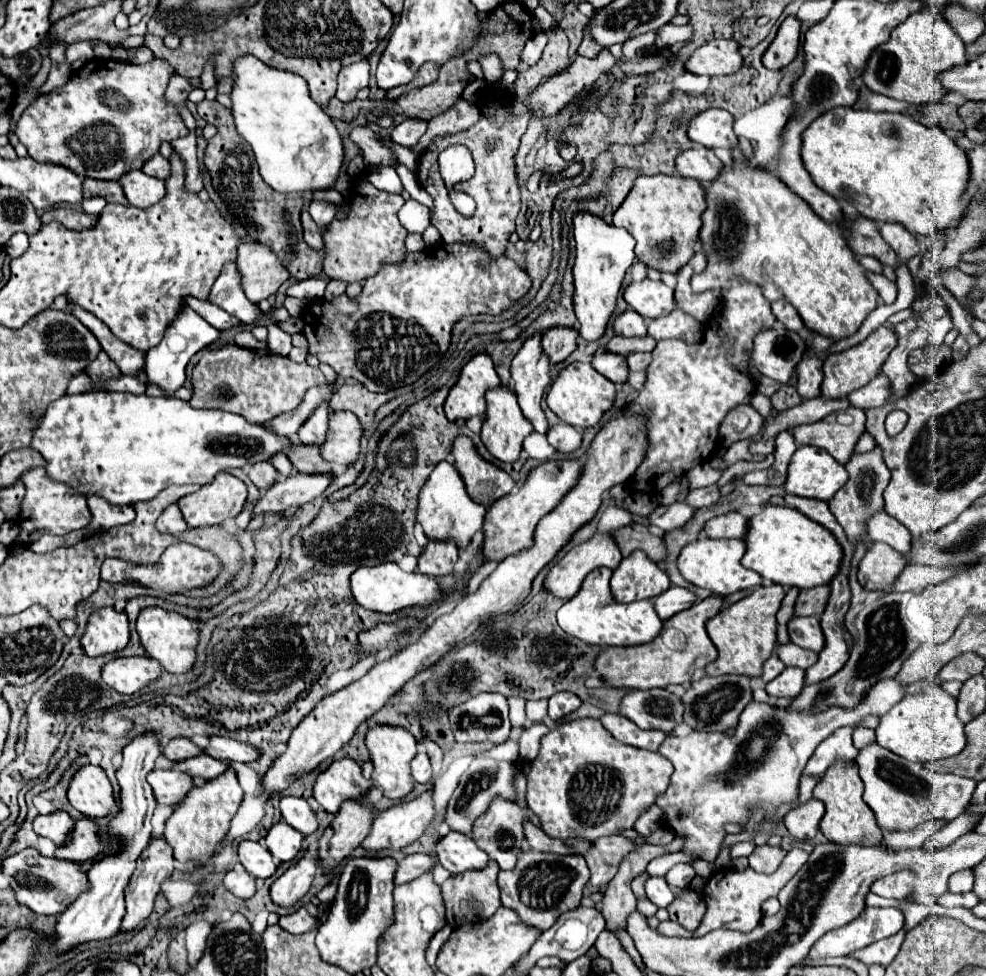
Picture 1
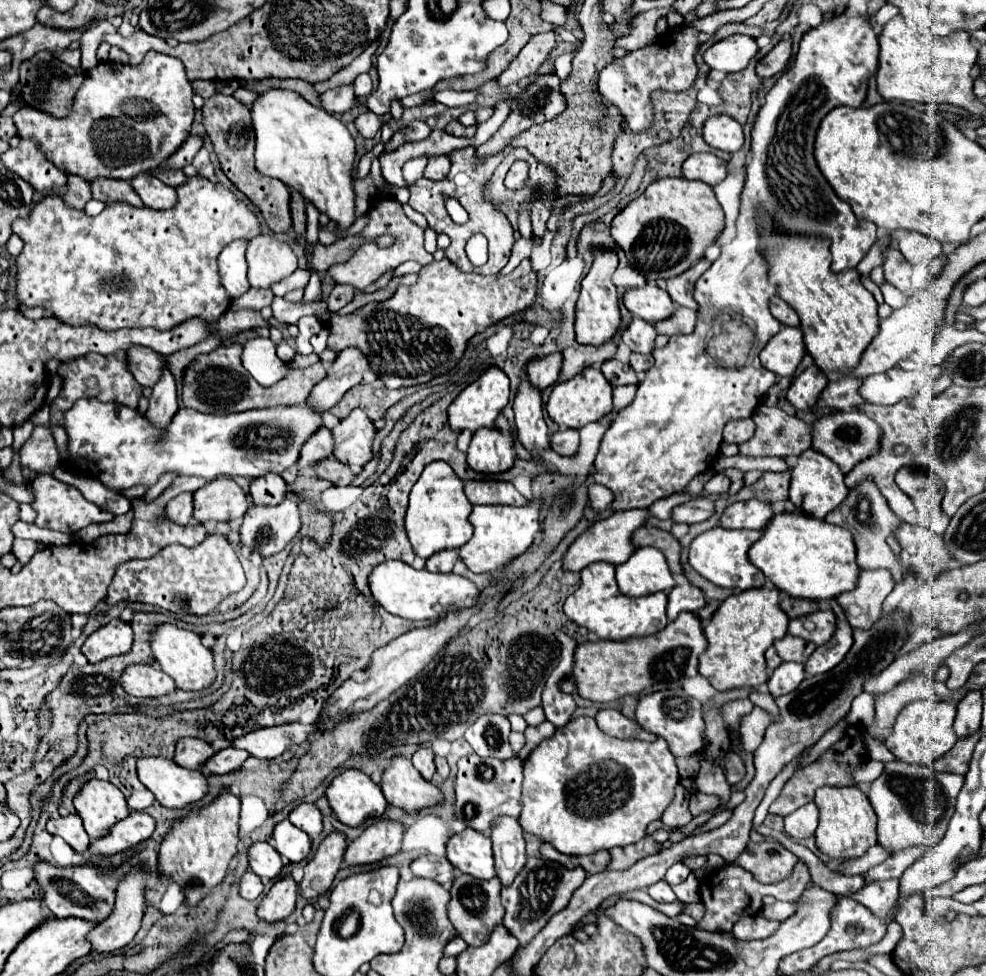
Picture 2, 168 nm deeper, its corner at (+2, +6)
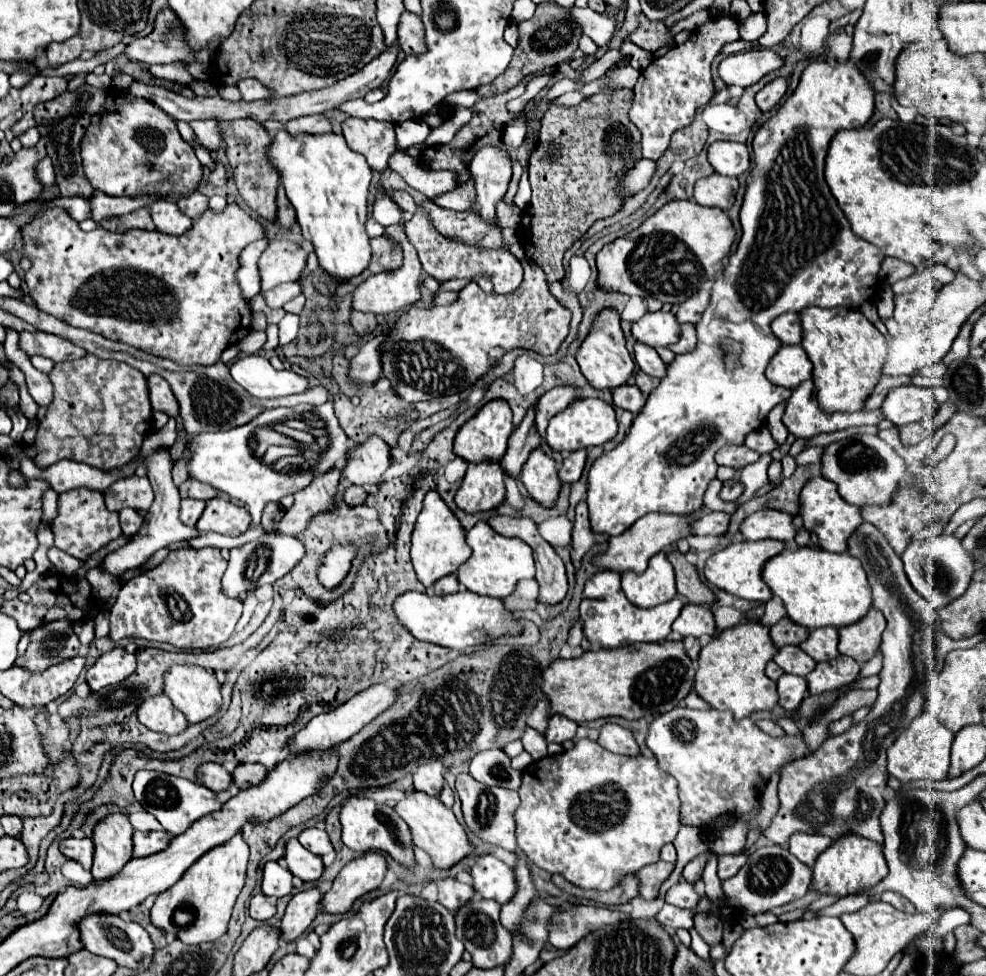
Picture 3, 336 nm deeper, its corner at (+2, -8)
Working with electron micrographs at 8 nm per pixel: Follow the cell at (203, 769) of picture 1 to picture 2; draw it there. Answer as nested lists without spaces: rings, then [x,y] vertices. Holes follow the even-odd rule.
[[[227,747],[223,751],[219,751],[217,755],[213,755],[203,767],[209,769],[215,775],[223,775],[223,773],[231,773],[237,771],[245,759],[249,757],[249,753],[245,753],[243,749],[235,749],[235,747]]]

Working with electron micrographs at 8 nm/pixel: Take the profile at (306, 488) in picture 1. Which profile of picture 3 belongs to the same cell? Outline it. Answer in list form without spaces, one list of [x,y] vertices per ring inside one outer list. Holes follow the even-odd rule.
[[[265,533],[257,541],[231,549],[229,567],[223,575],[223,591],[229,597],[239,597],[249,587],[259,587],[263,583],[275,583],[275,579],[281,579],[283,575],[287,575],[301,561],[303,555],[305,555],[303,541],[289,537],[289,535],[281,535],[281,533]]]

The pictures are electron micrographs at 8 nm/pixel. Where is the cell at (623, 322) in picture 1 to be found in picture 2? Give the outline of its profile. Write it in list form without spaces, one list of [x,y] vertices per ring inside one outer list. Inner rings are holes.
[[[633,319],[631,325],[625,329],[623,333],[623,343],[635,351],[635,353],[653,353],[655,349],[655,327],[647,321],[641,321],[641,319]]]

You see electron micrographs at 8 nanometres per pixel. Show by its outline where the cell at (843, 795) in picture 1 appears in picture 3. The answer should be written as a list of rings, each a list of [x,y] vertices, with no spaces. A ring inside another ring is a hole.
[[[853,833],[833,839],[833,843],[817,857],[813,865],[813,885],[823,893],[841,897],[857,893],[859,887],[869,887],[885,875],[887,875],[887,863],[883,857],[881,843]]]

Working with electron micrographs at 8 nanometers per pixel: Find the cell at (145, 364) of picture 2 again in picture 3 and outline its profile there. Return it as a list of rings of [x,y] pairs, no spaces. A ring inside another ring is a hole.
[[[149,375],[147,383],[149,383],[151,407],[155,411],[165,411],[165,413],[177,417],[179,415],[179,405],[177,405],[177,399],[175,399],[169,383],[161,375]]]

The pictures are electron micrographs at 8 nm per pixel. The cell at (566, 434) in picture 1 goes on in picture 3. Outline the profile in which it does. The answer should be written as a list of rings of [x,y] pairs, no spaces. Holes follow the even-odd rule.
[[[579,449],[579,451],[569,453],[569,455],[563,459],[563,465],[561,465],[561,469],[559,469],[561,481],[565,481],[565,483],[575,483],[575,481],[581,477],[581,473],[583,473],[585,459],[587,459],[587,449]]]

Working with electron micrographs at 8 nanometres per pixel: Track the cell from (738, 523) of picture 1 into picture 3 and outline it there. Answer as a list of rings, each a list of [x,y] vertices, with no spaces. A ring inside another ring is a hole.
[[[761,509],[749,515],[741,523],[739,531],[745,541],[777,539],[783,543],[793,543],[793,537],[795,537],[793,517],[785,515],[783,511],[773,511],[773,509]]]

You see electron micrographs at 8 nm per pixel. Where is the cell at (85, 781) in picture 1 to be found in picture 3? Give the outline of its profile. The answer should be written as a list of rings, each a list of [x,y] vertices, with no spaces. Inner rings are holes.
[[[109,813],[93,829],[93,879],[115,875],[131,859],[133,827],[125,813]]]

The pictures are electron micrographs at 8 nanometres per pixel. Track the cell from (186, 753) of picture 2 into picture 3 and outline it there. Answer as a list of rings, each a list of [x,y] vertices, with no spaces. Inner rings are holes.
[[[203,763],[197,769],[197,779],[211,791],[223,791],[231,783],[231,775],[219,763]]]

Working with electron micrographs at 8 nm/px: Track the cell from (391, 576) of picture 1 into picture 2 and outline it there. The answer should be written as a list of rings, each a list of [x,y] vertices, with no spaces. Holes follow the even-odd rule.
[[[385,561],[385,563],[377,565],[373,569],[373,573],[369,575],[369,587],[371,587],[375,601],[381,607],[385,607],[389,613],[393,613],[397,617],[411,619],[411,621],[425,621],[425,619],[439,621],[441,617],[445,617],[445,613],[473,607],[481,595],[481,591],[475,587],[475,583],[471,583],[465,577],[459,577],[455,573],[437,575],[427,569],[417,571],[403,561]]]

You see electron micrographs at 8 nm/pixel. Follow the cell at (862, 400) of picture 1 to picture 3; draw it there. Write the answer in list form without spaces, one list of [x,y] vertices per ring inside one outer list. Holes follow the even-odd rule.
[[[901,385],[889,391],[883,401],[883,415],[893,425],[907,425],[913,421],[929,421],[937,411],[939,403],[935,401],[931,389],[915,387],[915,385]]]

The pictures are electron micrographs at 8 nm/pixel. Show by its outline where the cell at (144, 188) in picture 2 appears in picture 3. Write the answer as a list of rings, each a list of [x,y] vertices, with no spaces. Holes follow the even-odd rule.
[[[159,199],[151,207],[151,219],[155,227],[169,235],[181,235],[191,227],[191,219],[177,211],[177,205],[171,199]]]

